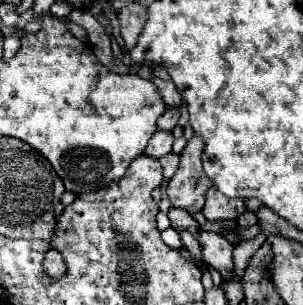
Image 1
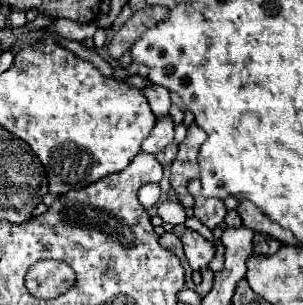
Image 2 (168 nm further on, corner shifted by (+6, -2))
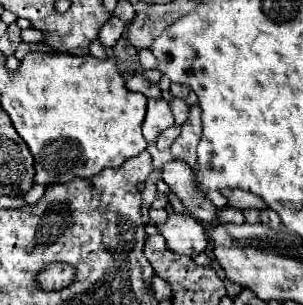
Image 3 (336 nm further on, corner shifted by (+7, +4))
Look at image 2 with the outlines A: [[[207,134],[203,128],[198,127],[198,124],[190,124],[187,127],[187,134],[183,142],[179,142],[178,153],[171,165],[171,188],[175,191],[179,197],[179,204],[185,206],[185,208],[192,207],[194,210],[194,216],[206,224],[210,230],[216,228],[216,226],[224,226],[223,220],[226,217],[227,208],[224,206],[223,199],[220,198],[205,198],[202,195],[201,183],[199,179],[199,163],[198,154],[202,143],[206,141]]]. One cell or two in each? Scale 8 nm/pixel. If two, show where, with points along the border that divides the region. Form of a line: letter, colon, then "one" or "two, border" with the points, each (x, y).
A: two, border (198, 179), (192, 178), (186, 185), (187, 191), (193, 197), (192, 207)

